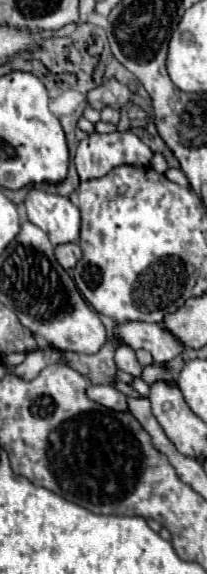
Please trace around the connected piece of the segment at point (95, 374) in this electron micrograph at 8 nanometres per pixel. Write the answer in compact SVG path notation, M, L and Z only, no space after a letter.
M107 340L103 344L103 348L95 354L77 354L77 352L61 352L63 354L63 362L67 366L71 366L73 370L77 370L79 374L87 376L91 384L107 384L113 386L117 368L113 362L113 354L117 350L117 340Z

